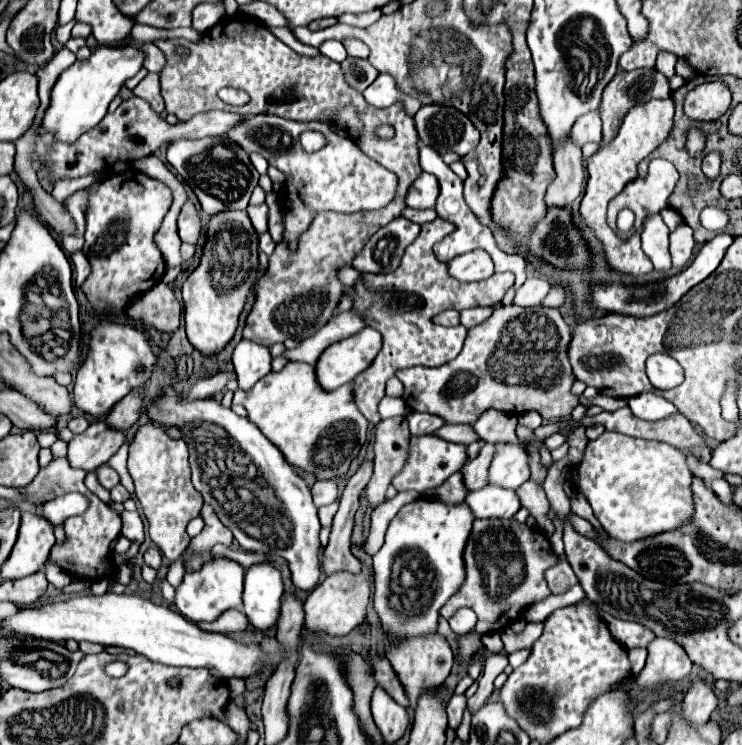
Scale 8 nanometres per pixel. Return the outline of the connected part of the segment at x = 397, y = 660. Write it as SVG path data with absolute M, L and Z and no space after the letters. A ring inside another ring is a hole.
M439 634L403 640L403 642L387 642L385 656L393 664L393 670L397 672L397 676L407 692L409 706L413 710L417 708L417 700L423 696L425 688L431 690L431 688L439 688L441 684L445 684L445 680L453 668L453 652L451 652L449 644L445 642L445 638L441 638Z

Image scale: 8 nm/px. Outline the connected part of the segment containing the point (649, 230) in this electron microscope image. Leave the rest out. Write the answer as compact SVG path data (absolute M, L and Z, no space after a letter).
M651 214L649 220L643 222L641 232L641 244L647 258L653 262L655 270L665 272L671 268L671 256L669 256L669 228L665 226L661 214Z

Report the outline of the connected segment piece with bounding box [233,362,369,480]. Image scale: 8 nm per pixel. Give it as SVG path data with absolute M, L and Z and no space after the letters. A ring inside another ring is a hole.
M289 362L281 372L269 372L251 390L237 390L233 402L247 410L247 418L263 436L279 448L283 458L317 480L341 478L367 438L367 420L353 404L351 384L333 392L319 388L315 368L305 362Z

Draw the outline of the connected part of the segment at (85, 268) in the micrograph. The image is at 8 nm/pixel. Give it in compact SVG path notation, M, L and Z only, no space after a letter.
M83 252L73 254L73 256L71 256L71 260L73 260L75 272L77 272L77 280L75 280L75 284L81 288L81 286L83 286L83 282L87 280L87 276L91 274L91 264L89 264L89 260L85 258L85 254L83 254Z

